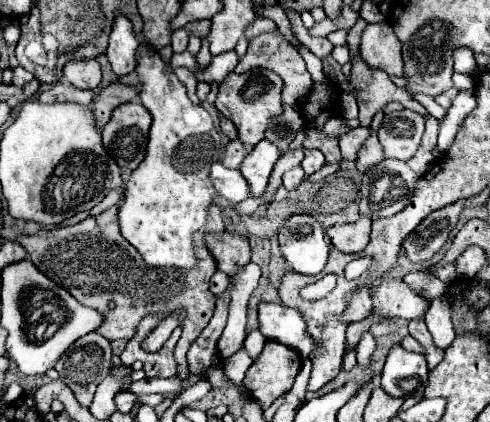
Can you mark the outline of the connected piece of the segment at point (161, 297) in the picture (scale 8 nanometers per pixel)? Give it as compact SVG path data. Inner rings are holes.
M117 206L109 208L101 216L85 218L75 226L53 228L53 230L39 230L33 236L19 236L19 242L25 246L29 258L43 268L43 272L57 284L61 284L71 296L97 310L103 312L103 322L97 332L107 340L129 340L135 334L137 322L149 312L169 310L169 315L153 329L143 342L145 350L159 352L161 346L170 337L173 330L181 323L175 315L177 308L187 310L187 320L183 322L183 338L175 346L175 358L179 366L179 378L187 378L189 370L185 354L191 342L201 334L207 326L209 318L215 310L215 296L209 290L209 280L217 270L215 258L207 248L203 234L195 236L197 258L199 264L193 270L177 270L177 268L153 268L141 260L139 252L121 236L117 226Z

